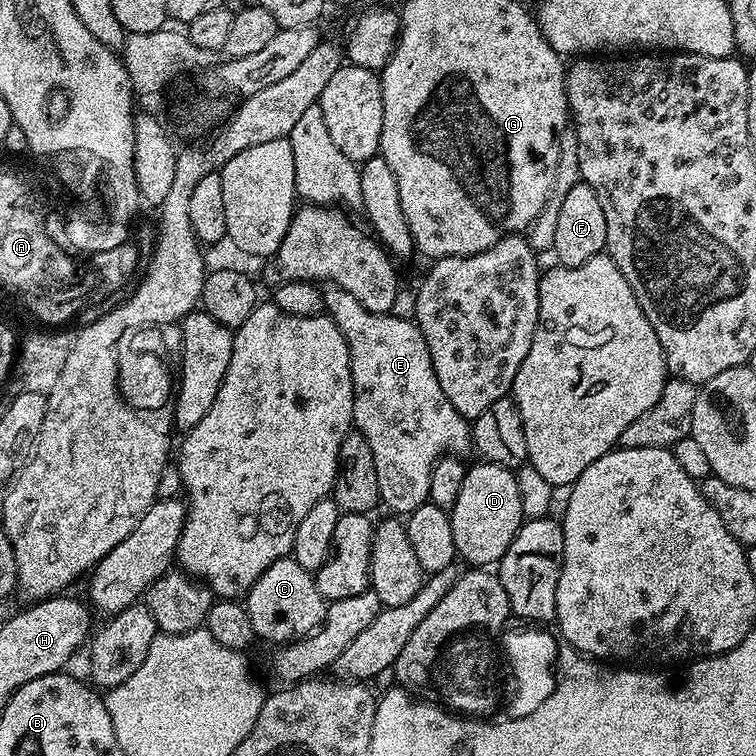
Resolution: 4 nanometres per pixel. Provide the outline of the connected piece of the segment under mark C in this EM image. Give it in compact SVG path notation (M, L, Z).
M291 558L274 562L274 566L254 582L246 597L246 607L257 637L261 641L269 640L272 646L291 644L299 637L312 635L324 623L328 612L328 604L322 594L318 594L315 575L302 570Z

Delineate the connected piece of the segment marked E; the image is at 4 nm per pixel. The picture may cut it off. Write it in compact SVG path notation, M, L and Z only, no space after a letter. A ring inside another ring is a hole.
M336 284L327 285L323 293L324 312L338 326L350 350L350 370L354 386L352 422L355 431L361 432L366 442L370 442L370 450L374 453L380 504L388 507L392 514L413 512L428 499L430 474L437 462L445 458L463 457L463 452L472 448L472 425L462 414L458 414L458 410L454 410L454 406L450 406L450 398L442 394L426 338L418 325L386 312L366 310L366 306L362 306L362 302L354 298L354 294L346 294L346 290Z

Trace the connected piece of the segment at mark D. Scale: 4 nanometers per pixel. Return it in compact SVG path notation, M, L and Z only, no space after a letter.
M487 462L471 465L466 478L462 478L462 490L458 493L458 502L454 502L450 515L457 557L461 561L465 560L468 566L499 565L526 519L515 471Z

